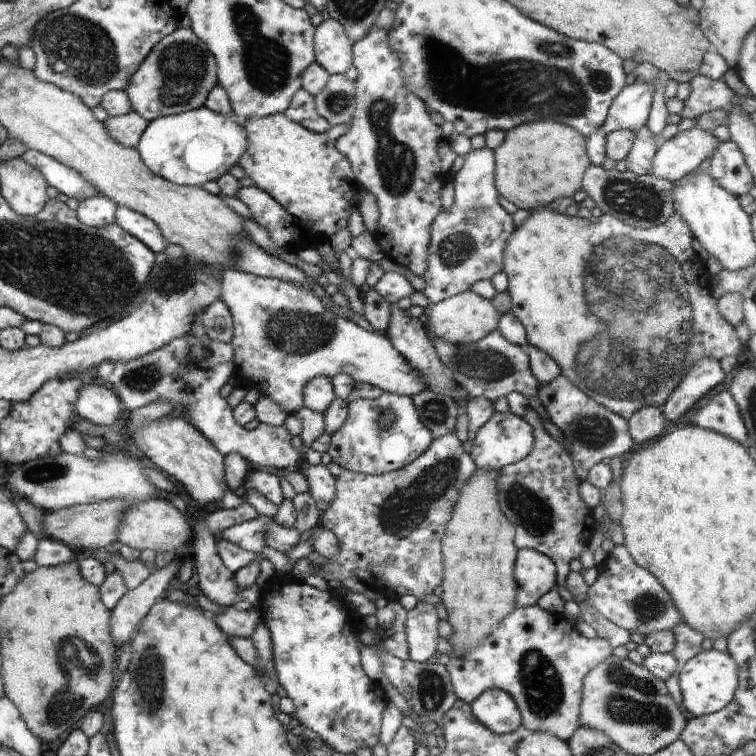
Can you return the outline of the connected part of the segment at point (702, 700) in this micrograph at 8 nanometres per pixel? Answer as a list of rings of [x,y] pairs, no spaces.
[[[716,649],[702,650],[685,662],[679,670],[679,684],[683,705],[694,717],[712,714],[723,709],[734,698],[739,680],[739,668],[728,652]]]

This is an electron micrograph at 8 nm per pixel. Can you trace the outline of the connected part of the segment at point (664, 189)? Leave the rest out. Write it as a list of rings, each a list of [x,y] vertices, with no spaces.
[[[590,165],[583,174],[582,190],[606,214],[620,219],[628,226],[637,229],[649,229],[662,224],[674,214],[672,191],[674,184],[669,180],[658,178],[652,174],[637,175],[632,171],[610,170]]]

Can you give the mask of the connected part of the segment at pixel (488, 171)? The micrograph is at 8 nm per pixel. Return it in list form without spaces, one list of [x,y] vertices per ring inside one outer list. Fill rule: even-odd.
[[[472,149],[464,155],[465,162],[454,178],[454,203],[442,209],[431,226],[428,247],[428,268],[422,275],[426,287],[422,292],[430,305],[470,290],[478,280],[491,279],[504,268],[504,251],[515,225],[500,205],[495,185],[495,156],[492,149]]]

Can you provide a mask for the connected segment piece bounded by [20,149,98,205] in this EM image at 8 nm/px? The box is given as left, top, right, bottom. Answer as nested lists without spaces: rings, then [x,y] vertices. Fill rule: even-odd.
[[[26,149],[20,157],[40,170],[48,184],[54,186],[61,197],[73,205],[98,194],[97,188],[88,179],[76,169],[62,164],[56,157],[52,158],[34,149]]]

